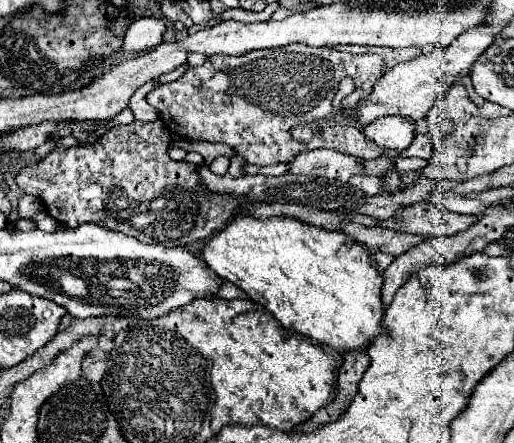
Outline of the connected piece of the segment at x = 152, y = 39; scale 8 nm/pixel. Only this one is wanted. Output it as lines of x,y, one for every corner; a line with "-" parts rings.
140,17
130,23
124,33
122,49
125,53
140,52
146,47
156,47
160,35
166,31
166,25
160,17

